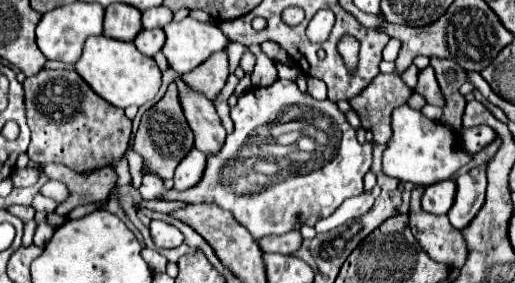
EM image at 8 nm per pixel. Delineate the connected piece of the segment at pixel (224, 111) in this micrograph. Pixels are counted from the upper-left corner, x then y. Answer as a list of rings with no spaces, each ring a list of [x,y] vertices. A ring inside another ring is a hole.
[[[228,75],[228,81],[226,81],[226,85],[224,85],[224,89],[220,91],[220,95],[218,95],[218,99],[216,99],[216,111],[218,111],[218,115],[220,115],[220,121],[222,121],[222,127],[226,129],[226,133],[232,133],[232,119],[230,119],[230,105],[228,105],[228,97],[234,93],[234,89],[236,89],[236,85],[238,85],[238,77],[236,75]]]

